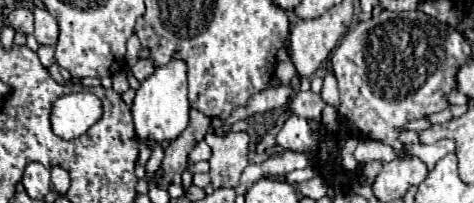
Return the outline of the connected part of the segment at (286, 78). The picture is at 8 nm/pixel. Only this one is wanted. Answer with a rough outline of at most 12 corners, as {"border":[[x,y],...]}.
{"border":[[290,60],[279,62],[275,76],[280,82],[288,85],[296,74],[294,64]]}

